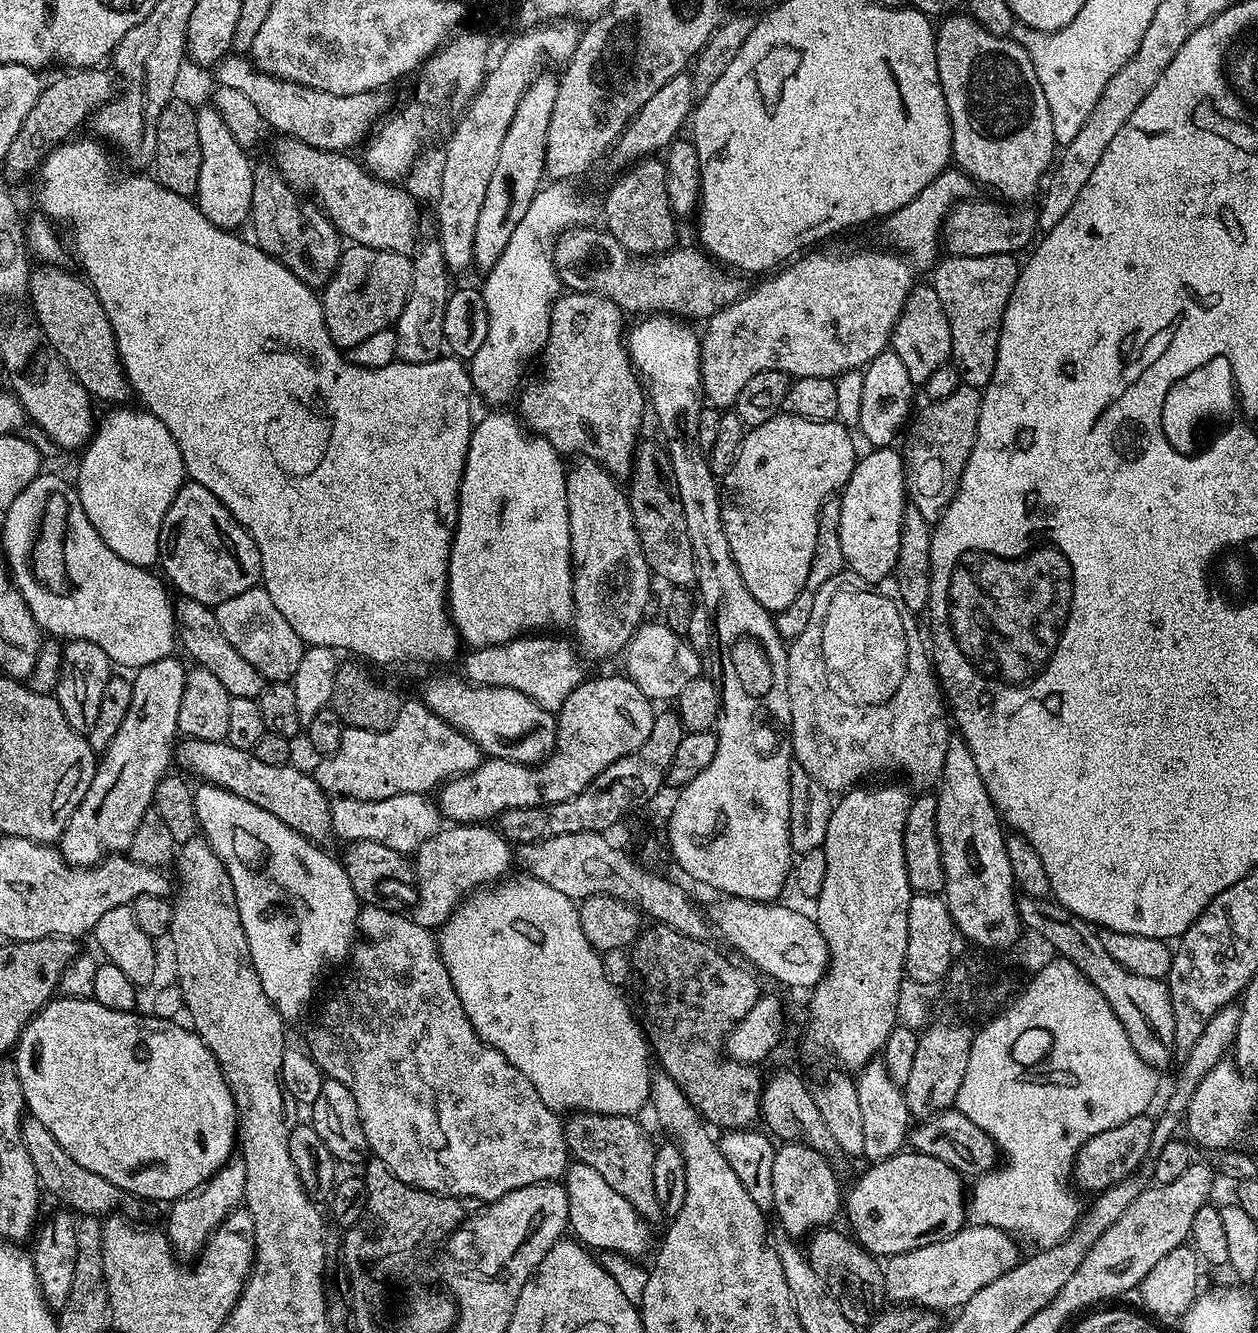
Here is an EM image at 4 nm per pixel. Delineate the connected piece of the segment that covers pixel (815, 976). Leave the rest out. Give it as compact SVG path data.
M724 896L717 900L720 901L706 912L715 935L717 932L730 947L741 952L757 973L765 972L770 979L777 980L788 988L805 988L805 990L815 988L816 983L824 977L824 971L828 968L826 938L822 938L822 930L818 930L815 919L809 913L807 916L796 908L787 908L784 902L743 900L737 896Z

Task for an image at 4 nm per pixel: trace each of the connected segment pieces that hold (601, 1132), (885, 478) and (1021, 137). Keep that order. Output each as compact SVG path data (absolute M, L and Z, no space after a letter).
M573 1111L569 1120L563 1121L564 1125L564 1141L568 1144L569 1153L579 1163L586 1166L594 1166L594 1170L598 1170L598 1174L602 1174L602 1179L614 1189L617 1194L622 1194L622 1198L626 1198L626 1202L630 1202L630 1206L634 1206L634 1210L639 1214L642 1220L654 1222L661 1219L662 1209L658 1202L658 1194L654 1194L654 1154L657 1145L652 1144L650 1137L644 1133L642 1125L632 1116L603 1116L597 1112Z
M873 447L856 461L854 470L839 493L840 521L838 535L842 537L842 554L847 571L876 585L879 580L893 575L898 562L898 542L902 542L904 509L906 507L906 469L903 455L895 447Z
M948 14L939 21L936 28L936 61L938 62L938 78L942 86L942 94L946 98L946 106L950 114L950 126L952 127L952 158L955 167L968 173L973 180L984 184L988 188L993 188L997 192L997 197L1005 196L1008 202L1028 202L1032 195L1039 193L1042 188L1042 181L1046 173L1053 167L1054 157L1058 152L1058 145L1054 138L1054 122L1050 114L1050 106L1046 102L1046 94L1042 94L1042 82L1038 82L1038 74L1034 70L1034 62L1030 58L1028 51L1021 46L1019 39L1011 35L999 36L993 32L988 32L971 14Z

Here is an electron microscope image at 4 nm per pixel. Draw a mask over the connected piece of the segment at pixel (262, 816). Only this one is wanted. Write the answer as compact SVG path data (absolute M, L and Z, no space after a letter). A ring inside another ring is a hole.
M201 783L199 787L194 792L198 828L230 874L230 882L234 886L234 898L238 902L242 930L246 930L246 938L250 946L250 958L254 962L254 970L258 970L258 982L262 982L262 990L266 990L266 998L270 998L274 1010L278 1010L278 1014L285 1022L292 1022L307 1010L308 1003L312 1000L312 991L316 988L316 979L323 974L324 968L332 968L335 964L343 965L347 961L352 951L352 942L356 939L356 920L360 916L362 902L354 894L354 886L350 886L350 878L346 878L343 863L337 857L335 860L330 853L323 852L320 849L323 847L317 846L313 841L295 832L290 826L286 826L286 822L274 818L270 810L262 810L254 806L254 802L246 802L246 798L238 798L238 794L230 794L230 790L220 788L216 784Z

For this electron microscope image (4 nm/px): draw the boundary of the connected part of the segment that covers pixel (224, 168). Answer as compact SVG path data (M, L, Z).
M211 106L202 107L197 111L198 122L198 146L202 146L202 170L198 170L198 190L194 197L194 203L214 226L229 230L239 229L239 224L249 219L252 211L252 195L254 194L254 178L252 177L253 161L248 161L249 153L238 142L234 142L234 134L222 122L222 114Z

